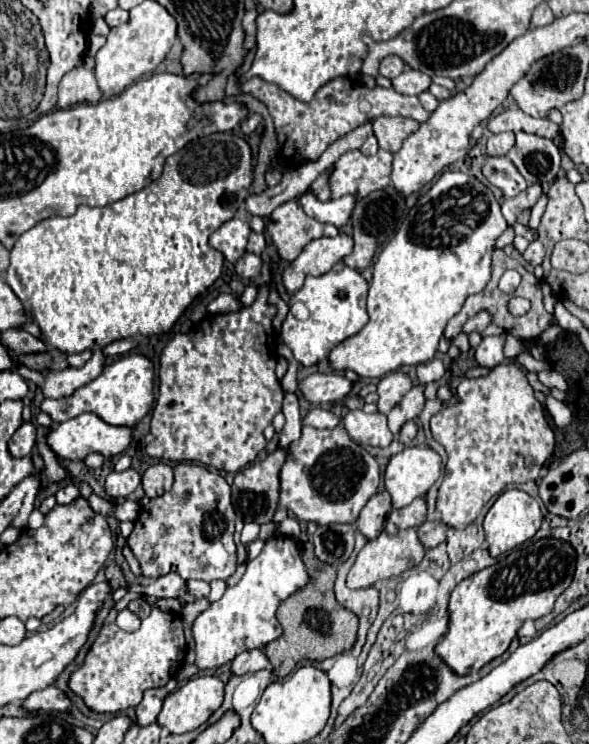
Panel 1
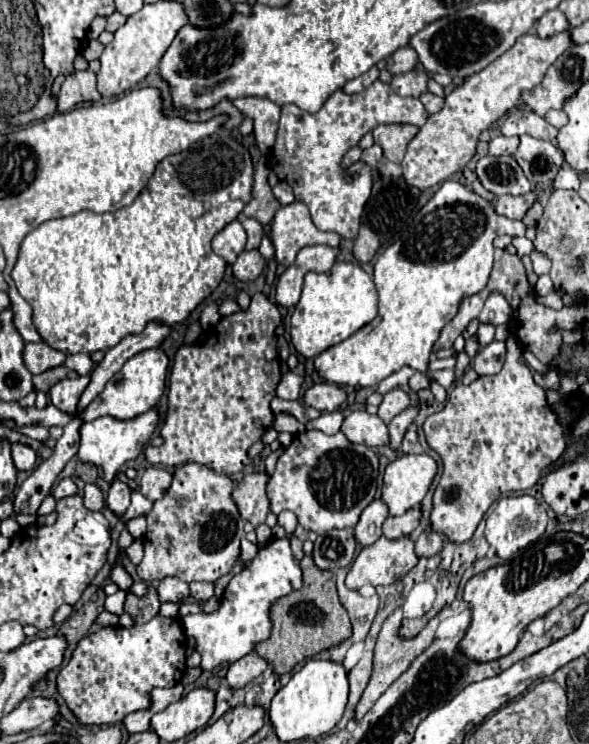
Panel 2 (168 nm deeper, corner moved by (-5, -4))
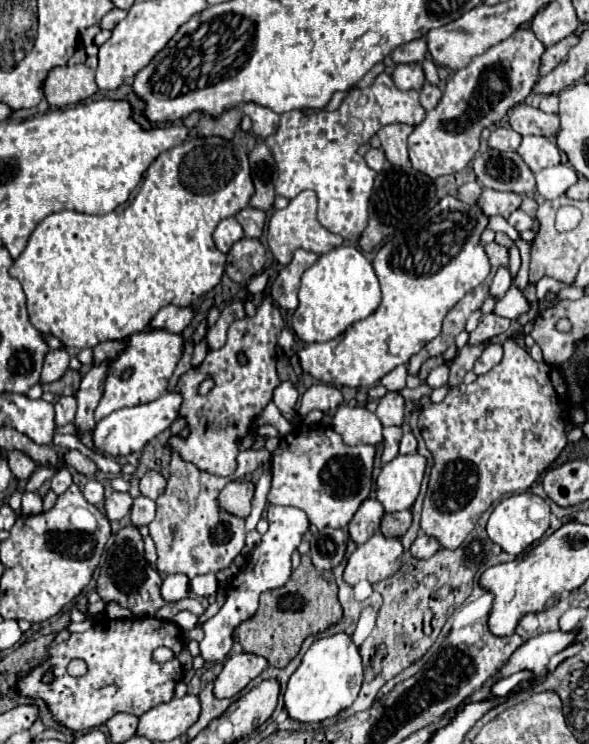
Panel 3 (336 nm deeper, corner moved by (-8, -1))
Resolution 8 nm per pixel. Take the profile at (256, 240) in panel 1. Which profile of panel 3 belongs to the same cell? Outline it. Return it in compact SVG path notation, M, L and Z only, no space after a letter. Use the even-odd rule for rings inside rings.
M247 206L235 218L243 226L247 238L261 238L263 228L265 228L265 218L267 218L263 210L257 210L257 208L249 208Z

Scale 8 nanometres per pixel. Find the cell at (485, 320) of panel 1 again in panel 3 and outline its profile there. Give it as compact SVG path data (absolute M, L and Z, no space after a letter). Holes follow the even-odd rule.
M499 268L493 282L491 282L491 296L495 300L501 300L505 296L505 292L511 288L513 280L511 280L511 274L507 268Z

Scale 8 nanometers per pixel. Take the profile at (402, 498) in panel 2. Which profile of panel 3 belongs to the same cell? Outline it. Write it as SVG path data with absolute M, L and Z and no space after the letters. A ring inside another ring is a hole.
M399 454L389 464L383 466L377 478L377 500L383 504L385 512L399 512L413 506L419 496L421 482L427 470L427 458L413 454Z

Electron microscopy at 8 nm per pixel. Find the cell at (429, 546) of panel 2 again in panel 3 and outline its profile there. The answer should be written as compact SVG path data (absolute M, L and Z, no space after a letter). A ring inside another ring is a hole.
M419 534L417 540L411 544L411 556L413 558L431 558L439 550L439 542L427 534Z

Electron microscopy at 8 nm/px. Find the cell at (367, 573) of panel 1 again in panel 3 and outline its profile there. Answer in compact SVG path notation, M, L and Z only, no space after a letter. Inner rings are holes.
M377 532L349 556L343 578L349 586L355 586L361 580L375 584L399 572L405 564L403 556L405 550L401 540L385 538L381 532Z

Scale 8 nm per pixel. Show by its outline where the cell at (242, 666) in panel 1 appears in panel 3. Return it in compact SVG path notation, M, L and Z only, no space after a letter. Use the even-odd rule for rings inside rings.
M235 654L231 656L221 674L215 680L215 696L217 698L231 698L239 694L255 676L259 676L267 668L267 660L257 654Z

